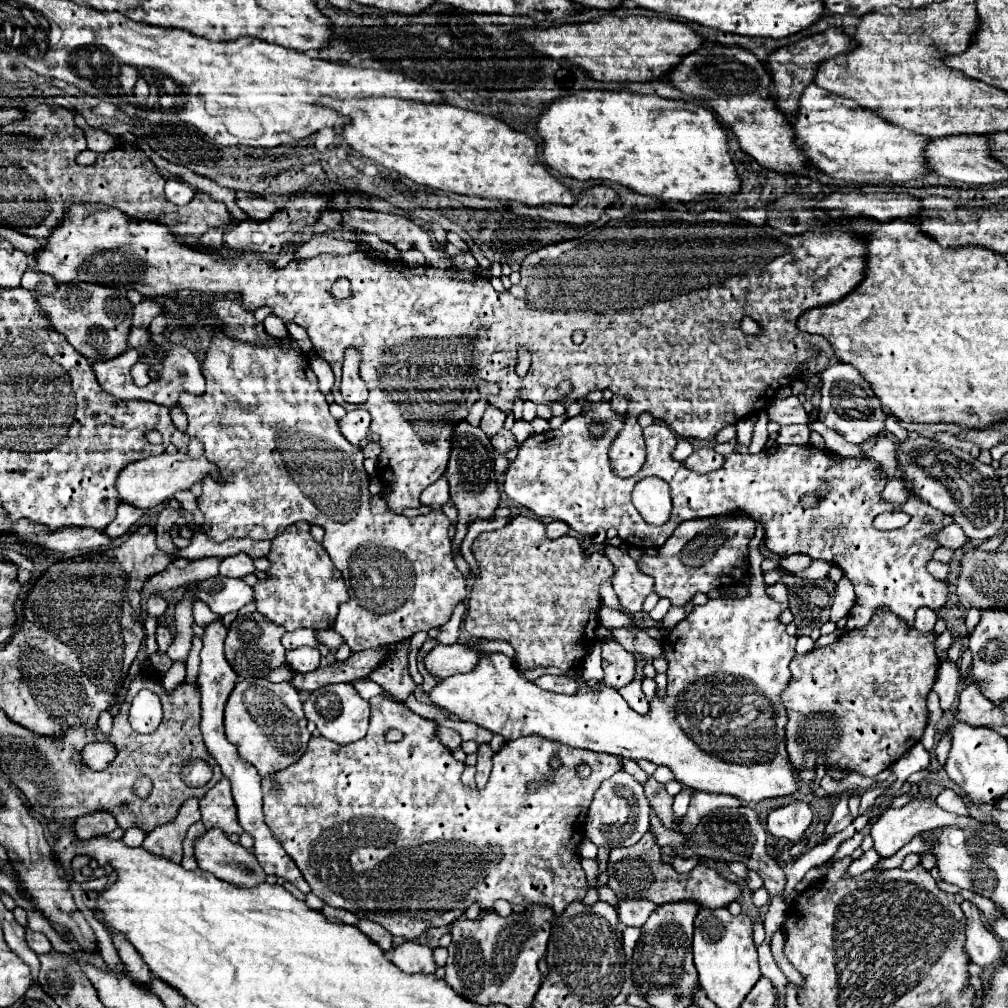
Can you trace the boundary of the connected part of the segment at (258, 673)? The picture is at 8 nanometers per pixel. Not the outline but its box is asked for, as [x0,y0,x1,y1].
[224,612,286,678]

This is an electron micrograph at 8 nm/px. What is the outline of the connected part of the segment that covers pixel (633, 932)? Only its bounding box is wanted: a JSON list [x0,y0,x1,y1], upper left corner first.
[622,926,640,964]

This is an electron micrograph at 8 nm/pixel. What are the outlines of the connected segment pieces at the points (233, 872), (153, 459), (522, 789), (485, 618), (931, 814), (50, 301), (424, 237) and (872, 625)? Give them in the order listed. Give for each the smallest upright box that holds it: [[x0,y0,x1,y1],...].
[[194,828,266,888],[116,452,224,510],[262,696,624,940],[464,516,612,672],[870,798,1002,858],[38,282,132,362],[342,210,452,268],[782,608,938,776]]

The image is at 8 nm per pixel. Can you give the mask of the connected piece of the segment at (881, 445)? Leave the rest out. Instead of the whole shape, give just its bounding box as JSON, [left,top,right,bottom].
[862,436,898,472]

